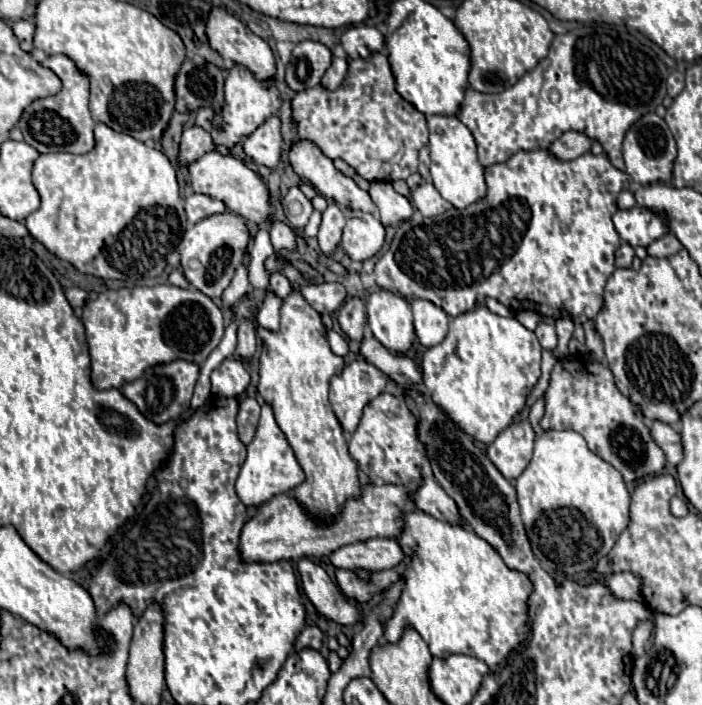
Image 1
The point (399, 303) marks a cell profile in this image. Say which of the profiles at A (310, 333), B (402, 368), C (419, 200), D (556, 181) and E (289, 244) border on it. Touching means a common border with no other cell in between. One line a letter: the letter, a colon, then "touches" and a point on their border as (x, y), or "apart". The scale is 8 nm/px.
A: apart
B: touches (389, 348)
C: apart
D: touches (394, 293)
E: apart

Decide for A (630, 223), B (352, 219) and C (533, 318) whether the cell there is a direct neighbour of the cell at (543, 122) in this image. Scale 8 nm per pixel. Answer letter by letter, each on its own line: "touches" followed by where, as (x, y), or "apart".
A: apart
B: apart
C: apart

